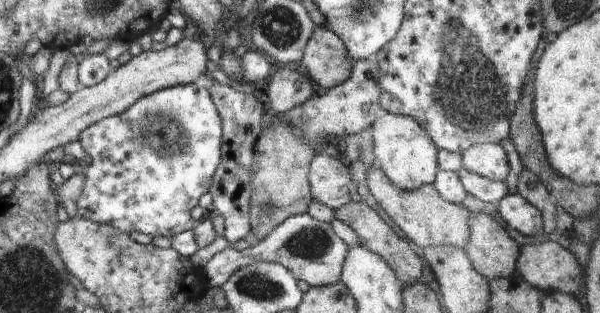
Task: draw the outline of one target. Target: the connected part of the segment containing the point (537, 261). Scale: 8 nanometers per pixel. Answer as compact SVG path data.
M552 241L546 243L528 243L519 249L516 275L520 276L530 286L539 291L558 291L562 294L572 294L578 291L580 282L584 279L584 271L579 267L576 257L564 247Z

